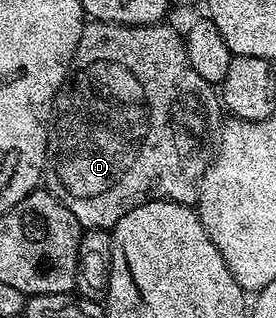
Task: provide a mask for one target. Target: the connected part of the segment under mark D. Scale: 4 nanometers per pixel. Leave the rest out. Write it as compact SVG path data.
M90 21L83 26L80 33L78 48L74 60L70 62L70 71L66 74L66 81L62 84L58 98L54 101L52 122L50 125L50 138L46 140L46 166L48 174L44 179L45 190L57 197L76 217L79 228L82 229L113 229L120 217L132 209L154 199L166 199L170 203L185 203L194 205L198 202L198 188L206 175L206 169L212 162L212 147L206 144L206 138L219 130L224 119L224 108L220 102L219 92L215 84L204 81L196 69L192 69L192 61L188 61L186 40L183 32L169 27L169 22L149 23L133 27L123 23L100 23Z

